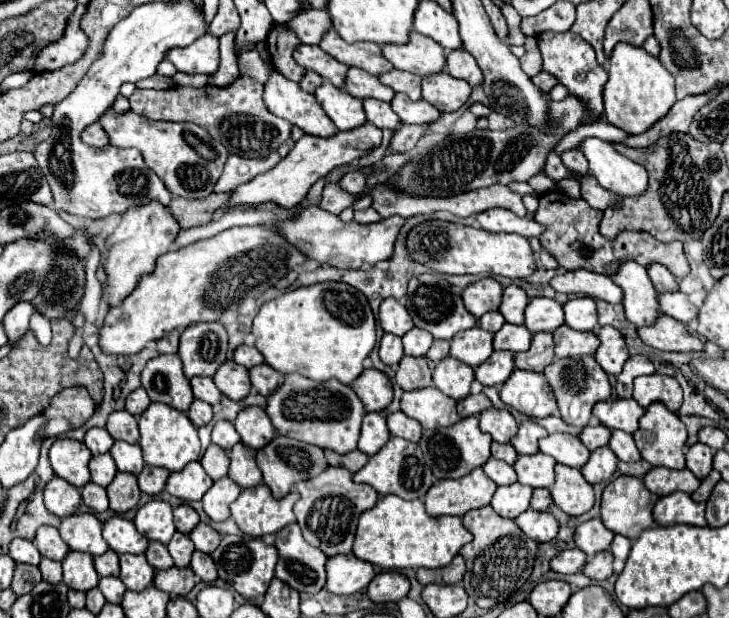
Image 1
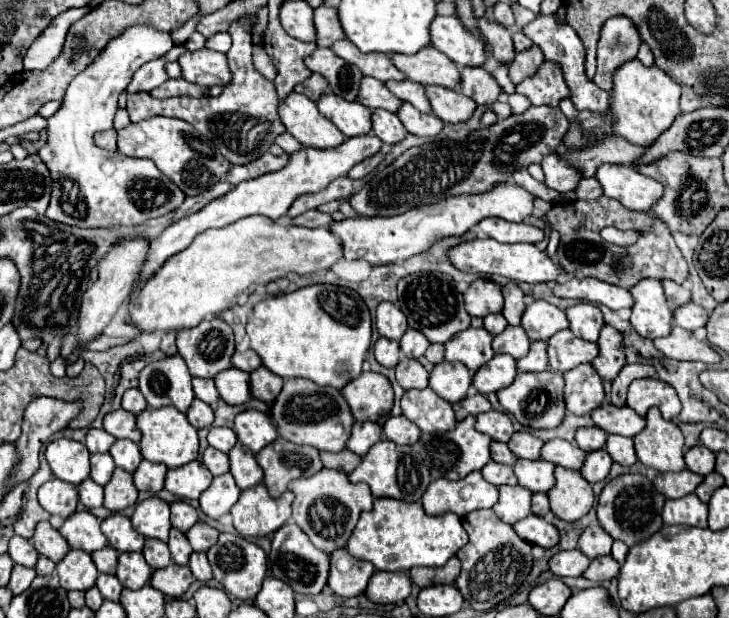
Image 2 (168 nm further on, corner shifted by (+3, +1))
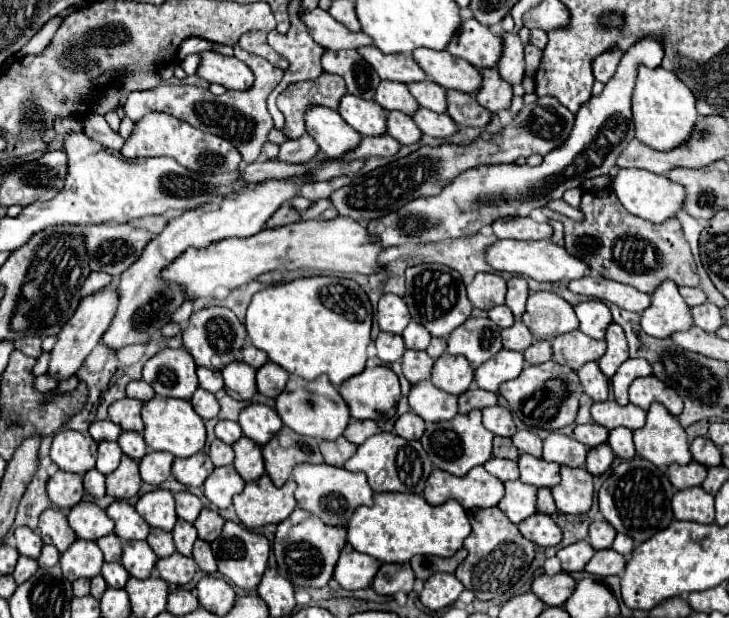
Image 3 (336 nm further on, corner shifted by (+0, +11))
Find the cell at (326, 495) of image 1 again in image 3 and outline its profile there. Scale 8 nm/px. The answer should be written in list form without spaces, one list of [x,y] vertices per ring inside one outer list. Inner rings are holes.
[[[299,464],[293,470],[293,480],[297,482],[297,506],[319,516],[325,524],[331,526],[347,526],[357,506],[373,504],[373,490],[369,488],[367,476],[363,476],[363,472],[347,472],[345,468],[327,464]]]

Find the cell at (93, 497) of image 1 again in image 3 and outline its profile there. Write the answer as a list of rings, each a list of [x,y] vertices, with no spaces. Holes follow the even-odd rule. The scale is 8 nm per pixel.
[[[89,470],[85,476],[85,492],[95,496],[95,498],[101,498],[105,496],[105,476],[99,472],[99,470]]]

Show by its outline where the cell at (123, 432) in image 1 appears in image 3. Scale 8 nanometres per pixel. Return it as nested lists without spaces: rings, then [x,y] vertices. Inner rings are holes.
[[[123,398],[109,406],[109,418],[115,424],[119,424],[123,430],[143,432],[143,420],[139,414],[141,406],[143,406],[143,402],[135,400],[135,398]]]

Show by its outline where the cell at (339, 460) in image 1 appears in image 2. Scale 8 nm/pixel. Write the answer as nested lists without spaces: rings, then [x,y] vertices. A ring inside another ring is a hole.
[[[342,450],[342,452],[320,452],[320,458],[322,458],[322,464],[326,468],[334,468],[334,470],[342,470],[346,474],[350,474],[360,462],[362,458],[350,450]]]

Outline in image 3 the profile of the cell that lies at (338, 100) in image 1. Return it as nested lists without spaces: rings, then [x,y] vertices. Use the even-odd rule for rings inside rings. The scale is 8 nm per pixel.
[[[347,94],[339,104],[339,114],[361,136],[381,136],[387,132],[387,112],[373,100]]]

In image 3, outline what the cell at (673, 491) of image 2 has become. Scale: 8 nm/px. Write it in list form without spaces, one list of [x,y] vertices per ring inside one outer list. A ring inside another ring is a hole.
[[[695,460],[689,462],[687,466],[679,466],[679,464],[671,464],[667,470],[667,476],[671,480],[671,484],[677,490],[685,490],[685,488],[693,488],[693,486],[701,486],[701,482],[707,476],[707,468],[703,464],[697,464]]]

